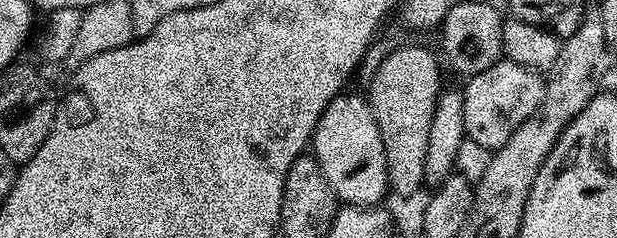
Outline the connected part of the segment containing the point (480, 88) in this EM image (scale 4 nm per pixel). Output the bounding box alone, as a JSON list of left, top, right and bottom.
[462,57,546,149]

